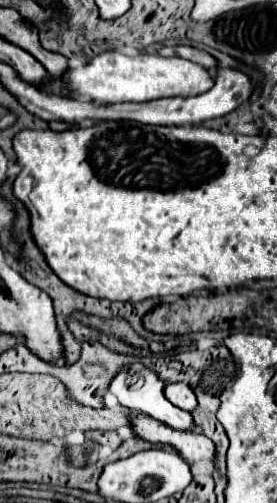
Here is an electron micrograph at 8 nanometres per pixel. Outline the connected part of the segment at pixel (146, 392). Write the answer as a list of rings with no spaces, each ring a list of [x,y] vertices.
[[[130,364],[130,366],[126,366],[126,368],[112,380],[110,392],[118,398],[120,404],[124,404],[124,406],[128,406],[128,408],[132,408],[132,410],[136,410],[136,412],[146,412],[146,416],[150,416],[152,420],[158,420],[158,422],[162,422],[162,424],[166,424],[166,426],[170,426],[170,428],[178,428],[178,430],[182,430],[182,432],[196,428],[196,424],[194,424],[190,412],[184,412],[184,410],[176,408],[174,404],[170,404],[170,402],[166,400],[166,396],[164,396],[164,384],[162,384],[162,380],[160,380],[152,370],[144,368],[142,364]]]

